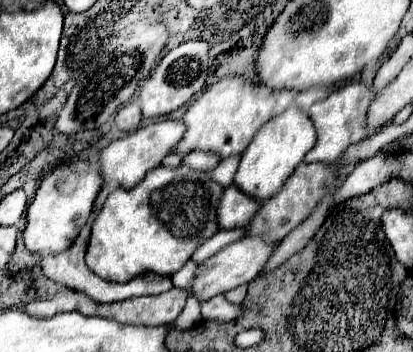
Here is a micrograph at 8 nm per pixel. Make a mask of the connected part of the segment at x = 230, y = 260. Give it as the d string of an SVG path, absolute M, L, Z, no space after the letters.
M245 237L245 239L239 239L231 245L227 245L217 255L213 255L211 259L207 259L205 263L199 265L199 269L195 273L195 279L191 283L191 293L189 295L197 297L199 303L205 303L215 295L227 293L229 289L235 289L239 285L247 285L251 279L255 279L261 273L261 269L265 267L267 259L273 253L273 247L277 247L277 245L267 243L263 239L257 239L257 237Z

